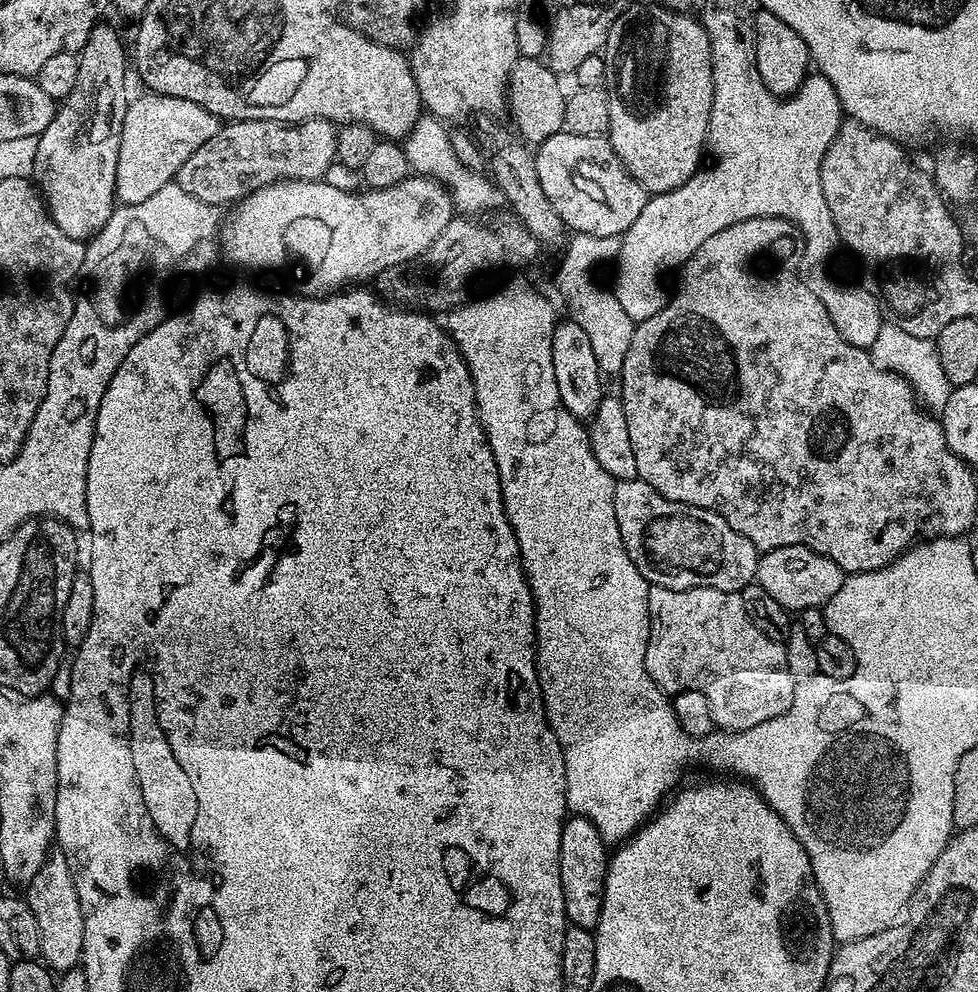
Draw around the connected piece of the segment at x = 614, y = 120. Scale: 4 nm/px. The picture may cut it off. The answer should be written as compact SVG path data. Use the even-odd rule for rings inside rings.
M658 2L652 4L629 3L624 13L610 26L610 34L602 49L604 65L606 66L606 87L610 102L610 126L606 139L612 143L614 154L622 162L622 166L642 185L649 194L657 192L672 192L678 186L688 181L697 168L701 167L702 157L706 152L708 142L708 123L710 122L710 106L714 102L714 82L712 81L712 55L710 54L710 38L706 34L703 23L695 15L686 12L675 12L663 8Z

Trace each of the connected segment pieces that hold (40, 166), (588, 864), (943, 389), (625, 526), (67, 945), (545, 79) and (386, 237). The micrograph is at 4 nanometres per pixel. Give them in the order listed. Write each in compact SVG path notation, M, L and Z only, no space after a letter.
M107 22L96 24L90 30L90 38L86 38L86 46L82 46L78 53L78 78L74 90L70 90L70 94L65 100L59 101L56 116L50 122L50 126L46 126L46 130L42 130L42 134L36 137L38 142L38 154L34 154L34 170L31 179L34 181L39 193L44 197L44 205L48 208L48 213L52 215L52 221L58 226L58 230L62 230L62 234L66 234L70 238L81 242L87 242L92 237L97 236L102 230L102 226L106 226L106 222L110 218L112 209L117 207L116 198L116 175L118 174L118 146L122 142L122 122L126 118L126 110L130 93L128 93L128 72L130 76L130 56L124 53L124 40L111 28Z
M569 815L562 826L560 873L564 909L571 927L592 930L600 921L609 859L609 849L604 843L602 834L598 834L594 822L590 822L587 816Z
M886 322L878 330L878 338L874 338L871 349L872 360L882 370L901 376L916 396L917 401L929 413L938 414L946 406L946 398L950 398L953 387L942 371L942 362L938 362L938 350L935 339L918 338L914 334L906 334L902 326L895 322Z
M639 478L635 480L617 480L614 486L614 514L618 518L618 530L630 554L630 562L638 566L638 574L648 580L652 586L666 586L670 590L690 590L691 588L713 588L727 592L740 592L756 578L756 567L761 553L750 542L742 538L718 514L701 508L687 508L685 504L670 502L662 498Z
M59 850L48 855L42 870L34 874L34 882L27 884L26 892L30 910L34 910L34 918L38 918L39 959L56 974L77 967L84 955L84 911L78 902L70 866L66 866L66 858Z
M543 59L516 61L512 67L512 77L508 79L507 111L512 111L515 131L521 140L529 146L538 146L546 142L546 138L554 138L554 134L565 131L566 88L560 85L561 77L548 67Z
M409 174L408 177L406 177L405 180L402 182L398 182L394 186L388 186L386 188L374 188L371 190L363 190L364 192L347 192L344 188L335 188L332 184L324 184L328 183L325 182L323 179L319 180L280 180L276 184L268 184L265 188L259 188L256 192L251 192L250 195L245 196L243 200L239 201L231 209L232 217L225 219L222 224L222 231L219 233L218 240L219 243L222 245L222 256L224 259L224 256L226 259L229 260L232 264L237 264L240 268L249 268L252 272L260 272L263 270L263 268L269 268L270 271L276 272L281 268L284 272L289 272L290 275L293 276L294 279L297 280L298 283L300 283L300 288L298 288L299 295L301 296L331 296L333 294L339 293L341 290L347 289L349 286L355 285L357 282L364 282L360 280L368 280L371 278L379 277L380 273L384 272L388 268L394 268L397 264L407 264L411 265L419 256L422 255L422 253L427 250L427 248L430 246L430 242L434 242L434 238L438 238L438 234L442 234L446 230L446 226L448 223L454 218L454 205L452 202L452 195L448 192L448 189L444 187L443 184L439 184L437 180L433 180L426 176L421 176L419 174Z

